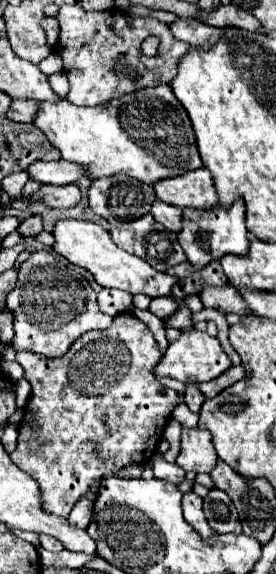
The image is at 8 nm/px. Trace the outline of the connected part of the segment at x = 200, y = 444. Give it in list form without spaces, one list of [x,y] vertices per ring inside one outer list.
[[[195,427],[189,433],[181,435],[181,453],[177,457],[179,467],[193,473],[211,473],[217,461],[217,451],[211,443],[209,433]]]

